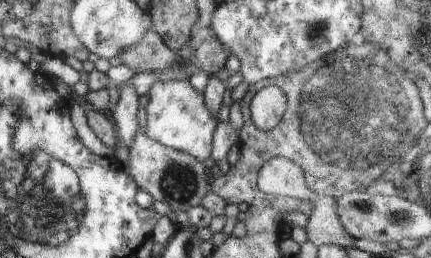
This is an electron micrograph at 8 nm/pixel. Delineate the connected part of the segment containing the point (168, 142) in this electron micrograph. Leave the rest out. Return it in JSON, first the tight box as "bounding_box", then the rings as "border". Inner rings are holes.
{"bounding_box":[147,79,218,163],"border":[[[190,79],[168,80],[155,83],[151,88],[150,102],[147,107],[147,135],[167,147],[188,153],[200,162],[211,163],[214,127],[218,118],[210,115],[205,103],[205,93],[198,93]]]}

